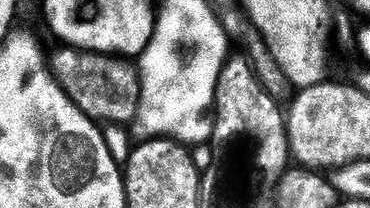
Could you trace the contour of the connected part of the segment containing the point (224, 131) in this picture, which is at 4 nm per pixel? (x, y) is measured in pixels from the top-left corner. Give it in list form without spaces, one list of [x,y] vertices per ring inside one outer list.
[[[233,55],[224,63],[216,85],[216,128],[222,136],[232,136],[235,132],[249,132],[260,138],[260,163],[268,169],[283,171],[290,160],[286,116],[277,105],[277,99],[263,88],[256,77],[250,60],[245,55]]]

